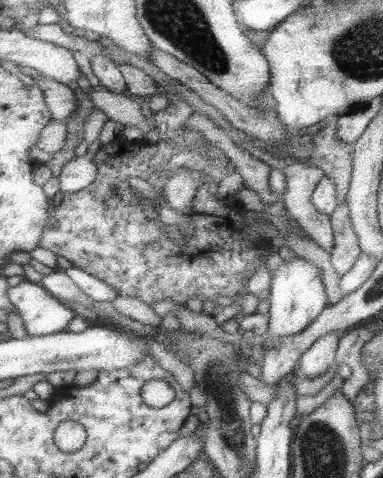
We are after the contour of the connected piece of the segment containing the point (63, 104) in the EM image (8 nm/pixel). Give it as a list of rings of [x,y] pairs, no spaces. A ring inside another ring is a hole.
[[[34,72],[34,77],[46,93],[47,102],[54,114],[54,118],[66,121],[78,107],[75,90],[70,85],[41,73]]]

